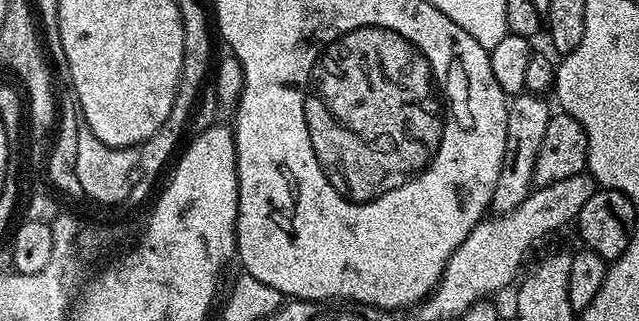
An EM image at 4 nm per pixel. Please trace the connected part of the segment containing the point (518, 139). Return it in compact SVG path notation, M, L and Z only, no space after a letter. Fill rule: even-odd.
M523 91L509 102L506 111L506 134L504 135L504 163L500 167L500 179L496 179L496 191L492 191L490 209L501 215L520 207L535 188L534 167L536 155L540 155L540 143L544 143L544 131L552 116L552 108L545 96Z

